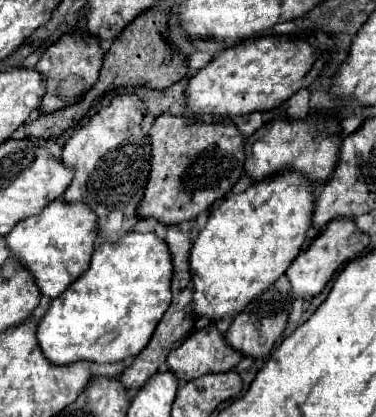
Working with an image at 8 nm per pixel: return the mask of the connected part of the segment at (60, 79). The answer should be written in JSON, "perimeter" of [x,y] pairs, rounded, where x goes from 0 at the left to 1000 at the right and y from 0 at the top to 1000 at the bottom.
{"perimeter":[[[173,82],[141,110],[130,110],[125,125],[109,134],[109,144],[93,158],[93,168],[125,197],[125,221],[109,240],[104,269],[136,273],[136,269],[178,259],[189,249],[205,249],[226,230],[226,221],[242,216],[242,206],[253,201],[253,192],[263,182],[269,144],[274,144],[274,120],[263,115],[263,91],[231,86],[231,101],[226,101],[221,86],[205,91],[194,82]]]}

